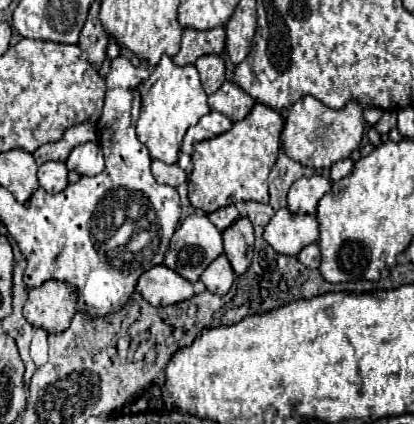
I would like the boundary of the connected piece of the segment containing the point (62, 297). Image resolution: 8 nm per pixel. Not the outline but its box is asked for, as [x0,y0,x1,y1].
[23,279,77,333]

